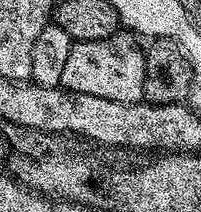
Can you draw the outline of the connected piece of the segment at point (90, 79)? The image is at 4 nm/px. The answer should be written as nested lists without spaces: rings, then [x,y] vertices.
[[[116,33],[105,40],[74,42],[67,53],[61,86],[75,93],[91,93],[91,97],[107,97],[107,101],[140,103],[145,98],[145,51],[129,33]]]

